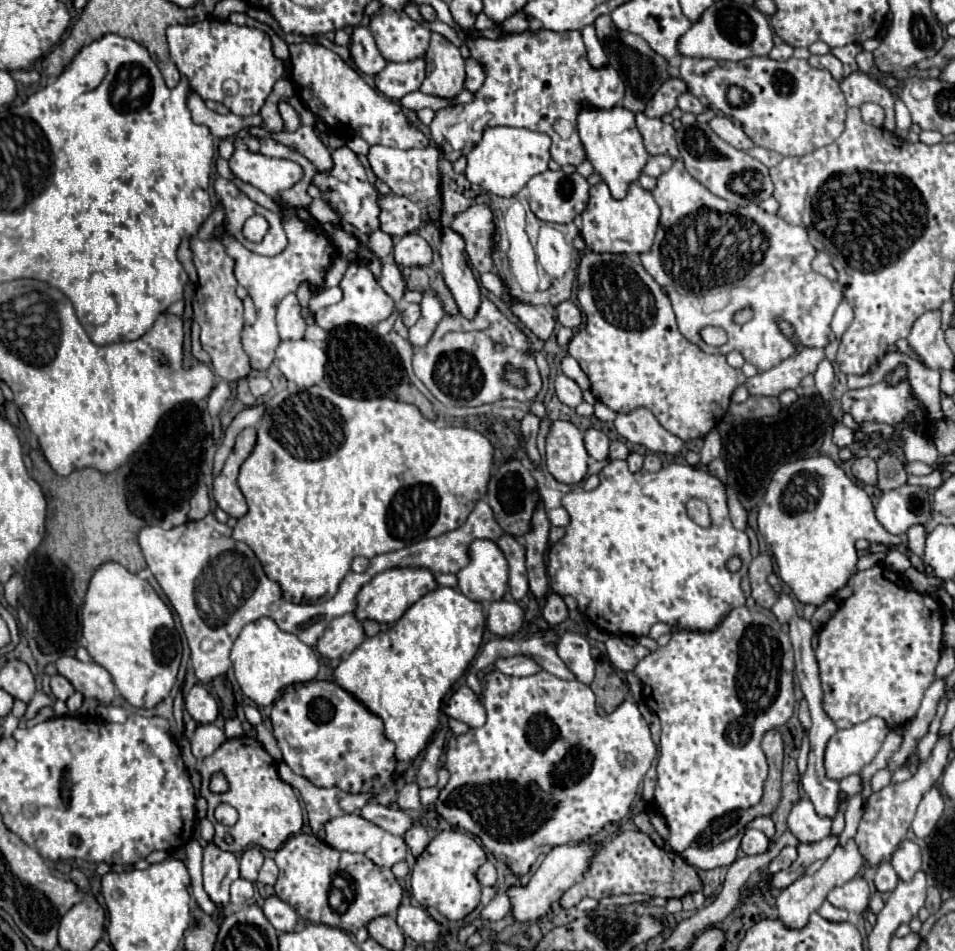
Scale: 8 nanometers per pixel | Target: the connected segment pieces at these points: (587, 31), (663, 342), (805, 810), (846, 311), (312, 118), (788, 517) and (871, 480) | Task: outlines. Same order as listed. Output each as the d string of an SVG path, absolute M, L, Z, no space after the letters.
M590 24L590 26L584 26L584 28L582 28L582 36L584 36L584 44L586 44L586 50L588 50L588 60L590 60L590 64L592 64L594 68L604 66L608 60L606 60L606 54L602 52L602 46L600 46L598 38L596 38L594 26L592 26L592 24Z
M584 252L578 266L578 302L586 314L586 326L570 340L568 354L578 360L580 368L590 378L596 400L620 414L644 406L652 410L666 430L684 442L704 438L718 424L718 420L724 418L734 388L744 384L746 376L742 370L726 364L726 356L706 354L690 340L682 338L668 294L644 270L636 254Z
M800 798L788 816L788 828L800 842L816 842L826 838L830 834L830 826L832 820L822 818L814 806L810 806L808 798Z
M843 302L839 304L831 323L832 331L836 334L837 339L840 339L847 330L853 320L853 315L852 309L849 309Z
M294 94L292 98L286 98L286 102L298 112L300 116L300 128L296 132L279 132L274 133L267 127L254 126L249 128L249 133L259 138L273 138L282 142L284 146L290 146L294 150L298 150L300 154L304 154L320 172L326 172L332 168L332 158L330 158L330 150L320 142L320 138L314 132L314 124L316 124L316 114L302 104L302 100Z
M812 456L812 458L800 458L796 462L788 462L780 466L766 490L764 504L758 510L758 530L764 534L766 544L770 546L774 560L778 564L778 576L782 582L786 582L796 598L804 604L824 604L838 588L842 588L850 574L856 572L856 540L864 538L871 543L886 544L888 548L897 550L912 560L912 566L916 566L920 572L924 572L922 558L908 550L908 543L904 536L890 534L874 516L874 506L868 494L858 486L852 478L846 476L846 472L830 458L830 456Z
M870 456L854 458L852 472L854 472L854 476L860 482L864 482L864 484L876 484L876 460L872 460Z

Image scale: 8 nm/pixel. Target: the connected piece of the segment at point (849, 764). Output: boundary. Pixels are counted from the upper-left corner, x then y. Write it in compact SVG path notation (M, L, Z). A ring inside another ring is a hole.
M870 718L852 728L838 730L826 746L826 774L834 780L842 780L848 774L858 774L860 768L876 756L886 734L888 726L884 718Z

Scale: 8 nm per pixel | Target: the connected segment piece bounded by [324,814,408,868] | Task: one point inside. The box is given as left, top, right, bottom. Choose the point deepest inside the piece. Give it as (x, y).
(351, 833)

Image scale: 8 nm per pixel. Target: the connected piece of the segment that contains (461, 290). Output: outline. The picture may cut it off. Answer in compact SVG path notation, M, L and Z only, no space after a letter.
M440 226L440 258L442 258L442 276L460 308L460 314L474 318L480 306L480 286L474 278L472 268L468 266L462 236L450 226Z

